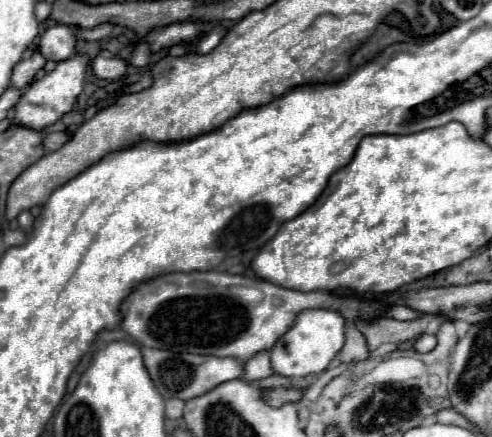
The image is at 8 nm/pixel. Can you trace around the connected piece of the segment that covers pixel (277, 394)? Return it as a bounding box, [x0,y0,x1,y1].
[267,389,301,405]

